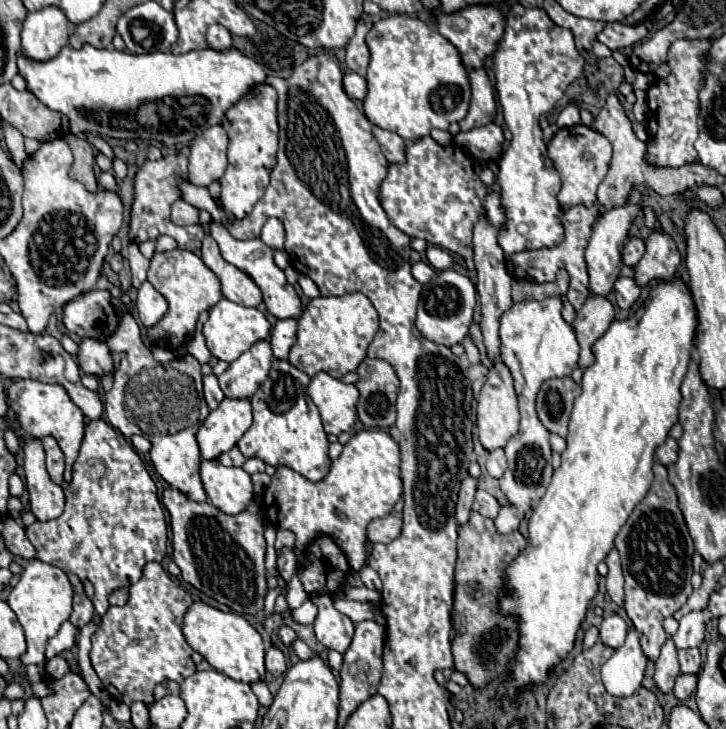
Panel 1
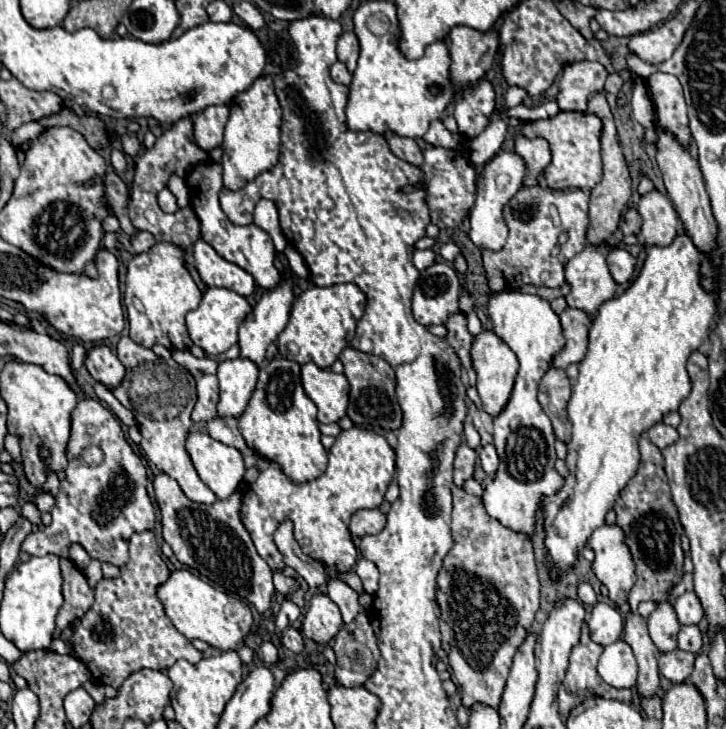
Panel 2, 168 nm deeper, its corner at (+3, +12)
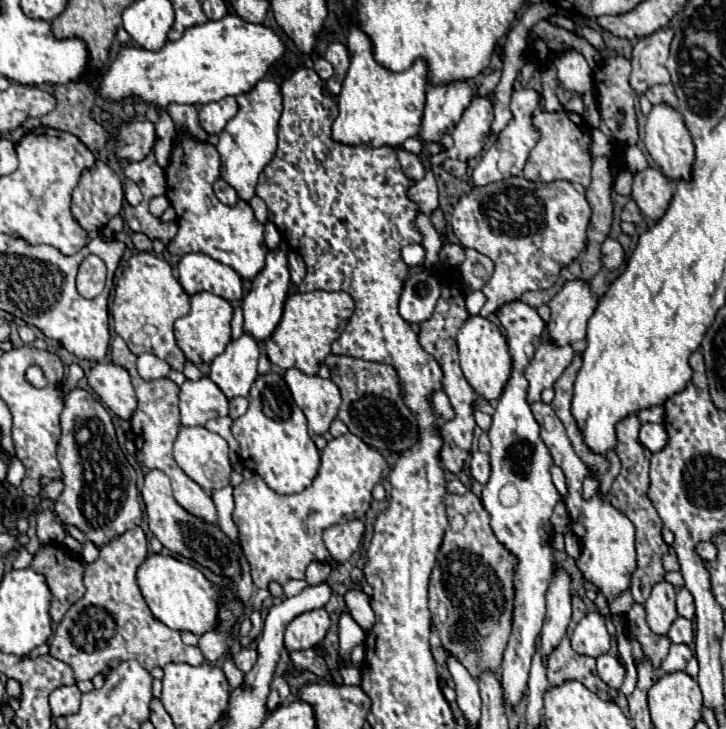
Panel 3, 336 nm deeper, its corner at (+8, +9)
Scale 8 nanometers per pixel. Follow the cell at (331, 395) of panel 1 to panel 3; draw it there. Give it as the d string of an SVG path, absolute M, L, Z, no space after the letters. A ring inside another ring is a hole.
M296 367L286 369L282 373L282 379L288 383L294 403L308 419L310 437L326 433L340 407L338 387L330 379L322 379L318 375L304 375Z

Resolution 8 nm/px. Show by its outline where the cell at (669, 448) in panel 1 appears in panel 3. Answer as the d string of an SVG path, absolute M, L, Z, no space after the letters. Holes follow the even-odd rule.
M642 423L642 427L640 427L640 441L652 453L660 451L666 445L666 441L668 441L668 435L666 435L664 425L658 425L658 423Z

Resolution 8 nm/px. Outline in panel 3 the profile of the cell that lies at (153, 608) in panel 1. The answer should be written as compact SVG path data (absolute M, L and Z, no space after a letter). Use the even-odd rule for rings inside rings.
M134 527L112 539L112 543L100 547L98 559L86 567L86 593L66 611L50 643L50 655L70 665L76 681L92 679L104 667L114 669L128 659L136 659L146 671L152 671L156 665L164 667L168 663L204 663L204 655L198 647L184 645L180 633L160 623L148 609L136 585L136 569L146 555L146 535L140 527ZM108 609L112 609L112 615Z

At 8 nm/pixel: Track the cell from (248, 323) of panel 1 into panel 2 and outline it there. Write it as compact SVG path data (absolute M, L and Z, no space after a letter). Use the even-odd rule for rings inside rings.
M209 288L203 294L199 308L191 310L187 314L189 336L191 336L193 344L201 346L211 356L217 356L237 344L237 330L249 312L251 312L251 304L237 292L227 290L227 288Z

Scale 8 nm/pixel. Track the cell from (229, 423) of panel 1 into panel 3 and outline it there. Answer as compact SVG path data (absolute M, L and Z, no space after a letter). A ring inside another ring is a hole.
M242 333L238 339L232 339L228 343L226 351L212 361L212 365L210 365L212 367L210 379L224 391L224 395L228 399L232 399L236 395L246 397L248 391L250 391L250 387L252 387L252 383L254 383L254 379L258 377L258 371L256 371L256 367L258 367L258 355L260 355L258 341L250 333Z

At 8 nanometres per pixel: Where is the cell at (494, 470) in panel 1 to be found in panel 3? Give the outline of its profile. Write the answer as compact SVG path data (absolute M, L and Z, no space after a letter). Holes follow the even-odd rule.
M476 451L472 453L472 461L470 461L470 475L474 481L478 483L488 483L488 477L490 477L490 459L486 453L482 451Z

